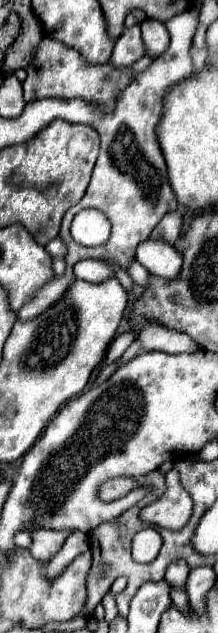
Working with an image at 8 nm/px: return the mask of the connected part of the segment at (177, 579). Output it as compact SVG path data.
M173 562L169 568L167 568L167 574L164 579L169 582L171 588L179 588L179 590L185 590L185 582L187 582L187 564L185 562Z

